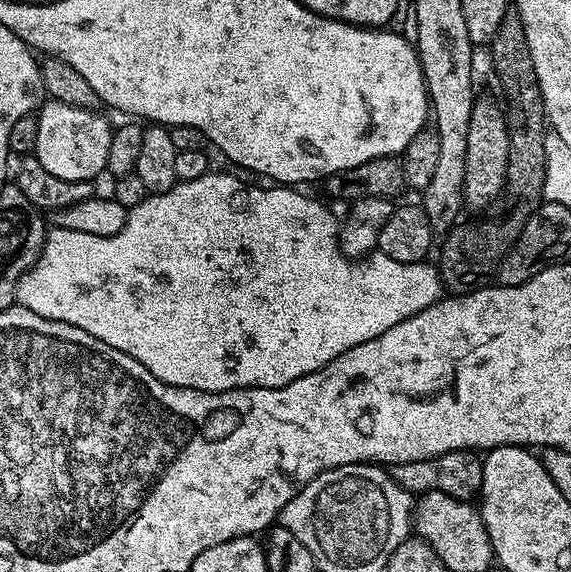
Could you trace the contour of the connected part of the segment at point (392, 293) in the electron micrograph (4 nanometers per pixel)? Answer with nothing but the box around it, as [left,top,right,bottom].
[17,173,443,391]

